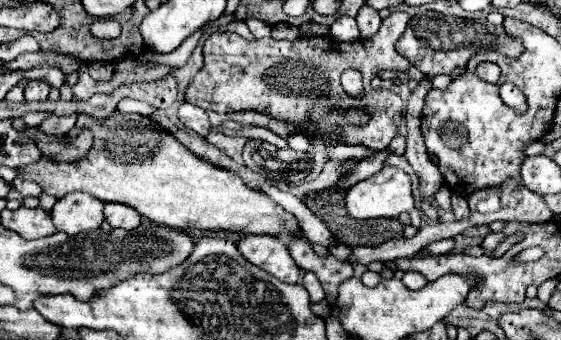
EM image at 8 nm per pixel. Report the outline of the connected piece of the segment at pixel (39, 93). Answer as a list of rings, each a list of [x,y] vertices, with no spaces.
[[[28,81],[28,85],[24,87],[26,93],[26,101],[46,101],[48,93],[50,93],[50,85],[44,81]]]

